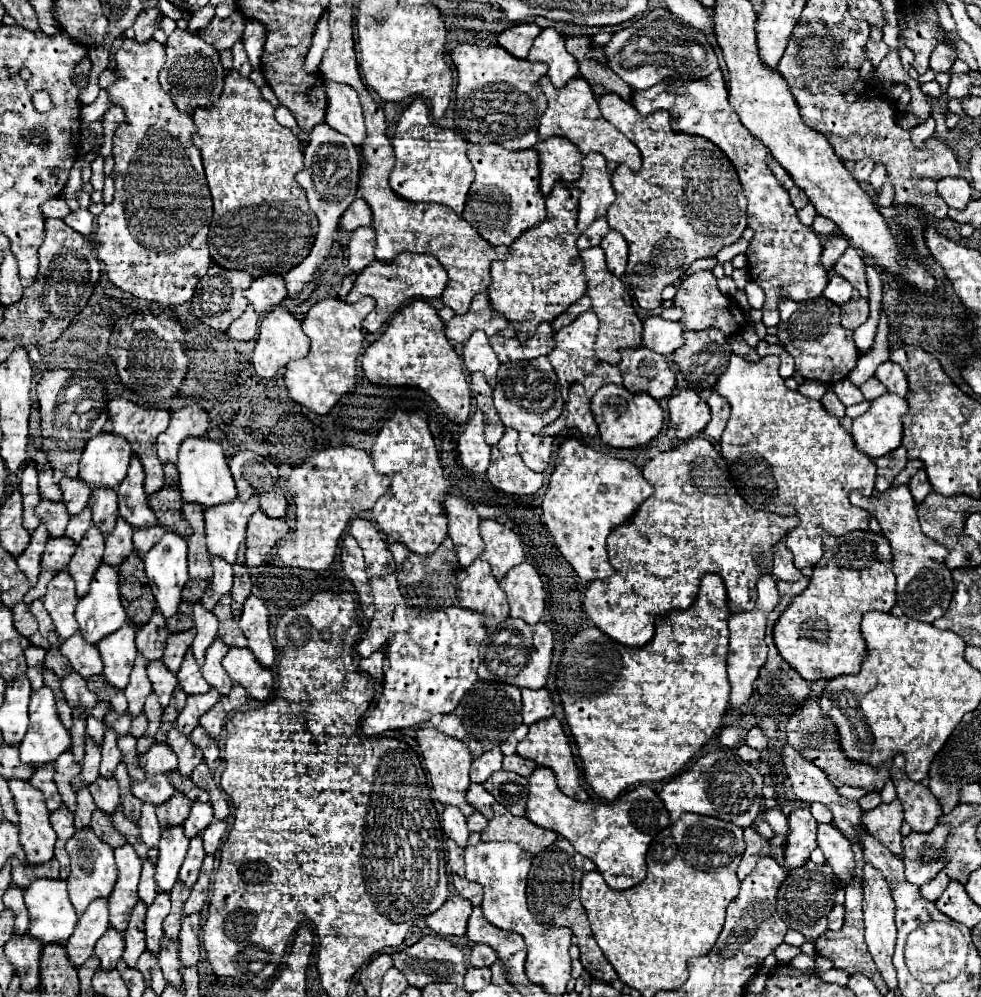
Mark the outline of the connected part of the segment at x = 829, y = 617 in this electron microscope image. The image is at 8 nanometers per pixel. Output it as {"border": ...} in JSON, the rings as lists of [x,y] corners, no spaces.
{"border":[[[853,532],[845,536],[823,536],[823,558],[811,572],[809,586],[793,600],[793,604],[779,616],[773,628],[773,640],[779,654],[795,668],[801,678],[815,680],[831,680],[843,674],[857,674],[859,666],[865,658],[865,642],[859,630],[859,622],[865,612],[879,610],[891,612],[895,606],[895,576],[891,572],[891,546],[883,534],[873,532]]]}

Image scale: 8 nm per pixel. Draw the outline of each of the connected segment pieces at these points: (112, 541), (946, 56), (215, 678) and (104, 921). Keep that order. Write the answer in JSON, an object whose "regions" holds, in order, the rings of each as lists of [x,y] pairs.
{"regions":[[[[117,520],[115,530],[109,536],[105,536],[103,562],[113,568],[119,568],[121,562],[133,552],[131,536],[133,536],[133,528],[125,520]]],[[[941,42],[941,44],[935,48],[933,56],[931,56],[931,70],[933,70],[933,72],[949,72],[955,60],[957,60],[955,48],[949,46],[949,44],[945,44],[945,42]]],[[[217,638],[217,640],[209,646],[209,650],[207,650],[207,654],[205,654],[205,666],[201,668],[203,678],[207,680],[207,684],[209,684],[211,688],[215,688],[215,690],[219,692],[219,696],[227,696],[229,690],[231,690],[231,686],[233,686],[231,678],[225,674],[225,670],[223,670],[223,666],[221,666],[221,658],[227,654],[227,650],[229,650],[229,648]]],[[[97,898],[89,904],[89,908],[79,916],[73,936],[67,940],[67,958],[75,968],[79,968],[93,952],[97,940],[109,928],[109,908],[105,898]]]]}

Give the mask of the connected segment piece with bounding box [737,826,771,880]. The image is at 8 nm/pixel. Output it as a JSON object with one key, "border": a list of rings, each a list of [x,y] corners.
{"border":[[[755,826],[745,828],[743,834],[745,834],[745,852],[743,852],[741,864],[739,864],[739,868],[737,868],[737,876],[739,876],[739,880],[747,878],[747,876],[751,874],[751,870],[755,868],[757,858],[761,858],[761,856],[769,856],[769,850],[771,850],[769,842],[757,832]]]}

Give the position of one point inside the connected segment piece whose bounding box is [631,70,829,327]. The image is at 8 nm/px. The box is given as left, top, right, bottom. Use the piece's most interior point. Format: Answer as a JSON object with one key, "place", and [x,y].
{"place":[784,257]}

